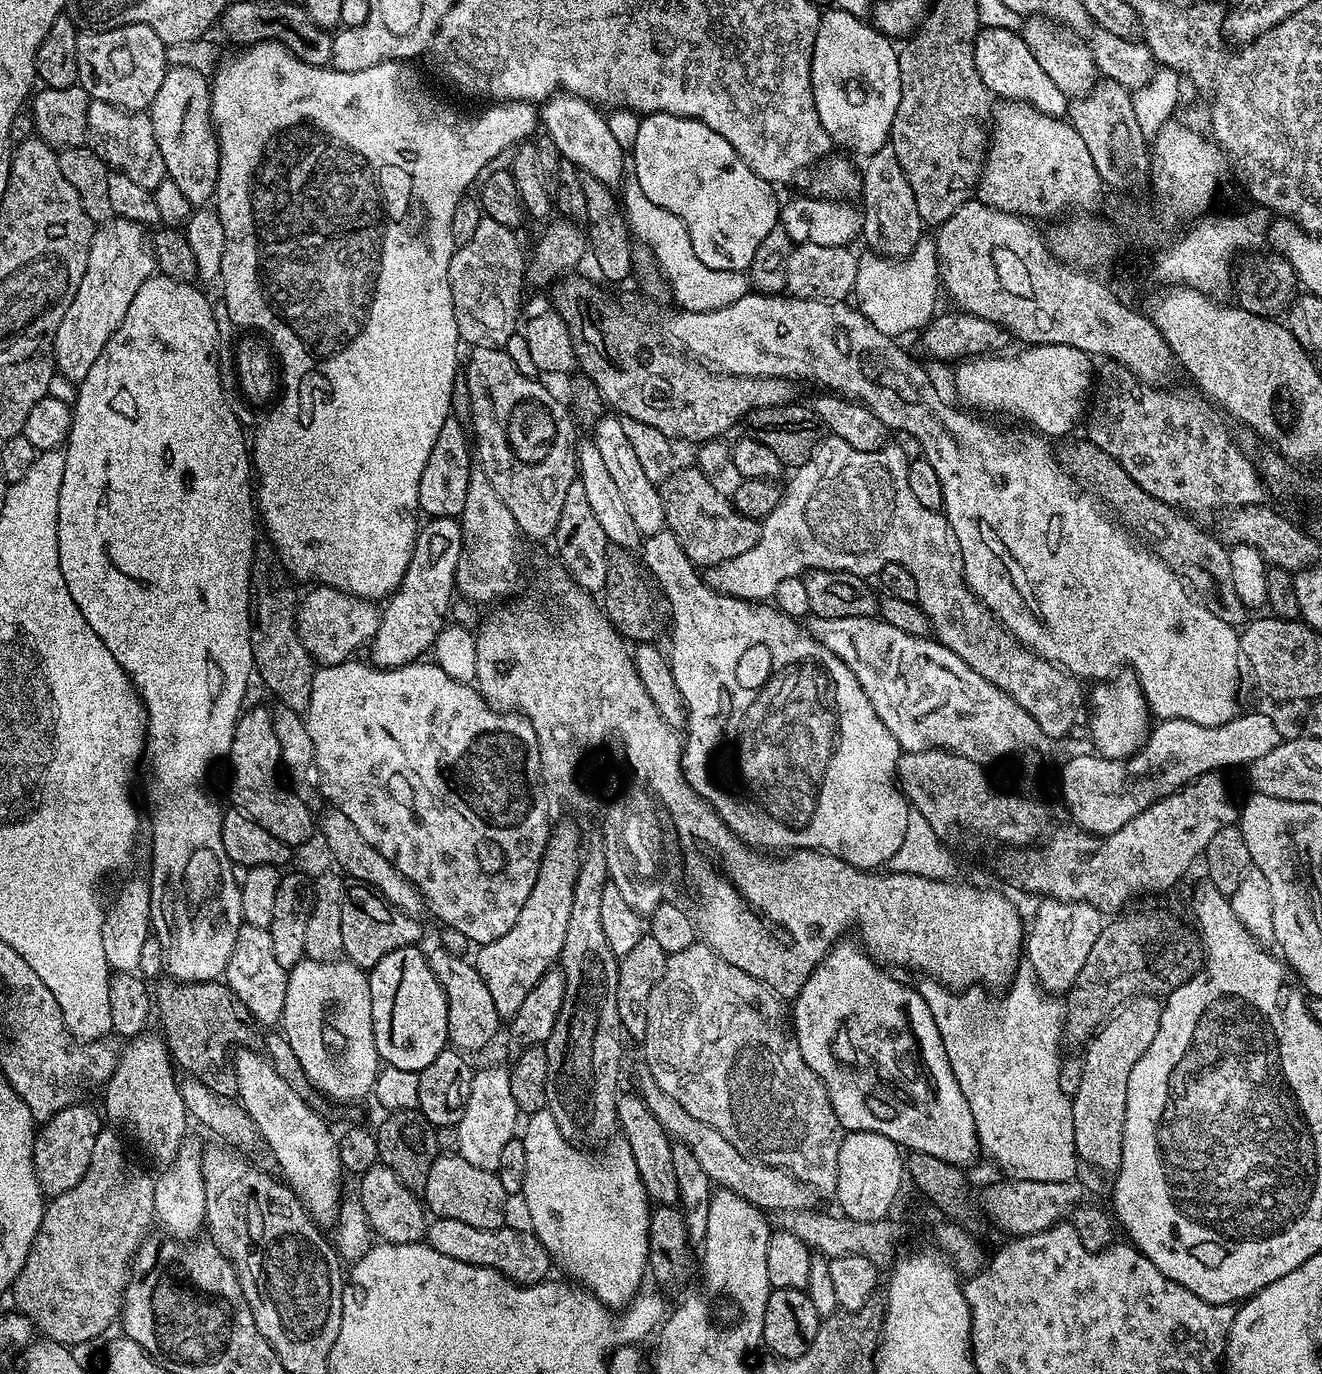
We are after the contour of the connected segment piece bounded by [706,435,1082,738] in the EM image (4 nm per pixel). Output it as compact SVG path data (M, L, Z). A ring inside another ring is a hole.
M825 435L810 454L809 460L791 473L793 476L788 480L788 489L786 487L783 489L780 504L774 510L770 510L768 515L770 524L764 524L770 528L768 534L760 534L756 545L750 550L746 550L746 554L735 556L733 560L725 560L724 563L715 565L709 571L712 573L706 576L707 583L715 591L726 596L737 596L740 600L753 602L768 602L775 597L778 582L786 582L786 578L794 578L805 572L830 570L872 578L882 570L882 566L887 564L906 566L906 570L910 570L910 574L914 574L914 582L918 582L916 603L928 615L928 623L935 639L945 644L950 650L954 650L954 654L958 654L958 658L962 658L962 662L966 662L966 666L970 666L970 670L974 670L974 674L980 674L982 678L986 678L986 682L998 686L998 690L1005 692L1022 710L1026 710L1026 714L1030 714L1030 718L1034 718L1034 722L1038 722L1038 726L1042 726L1042 730L1049 738L1066 735L1075 726L1076 715L1080 712L1081 681L1065 672L1059 664L1051 660L1044 660L1037 652L1025 648L1019 640L1013 638L1000 625L999 620L968 589L968 585L964 582L963 571L958 567L958 552L954 547L952 529L948 526L948 520L940 512L926 510L926 506L922 506L922 502L918 502L918 498L914 498L913 492L910 491L909 463L909 457L904 457L904 452L900 448L885 446L879 452L863 452L854 450L854 446L842 442L842 438ZM820 488L828 496L822 502L822 510L824 510L822 514L826 516L826 520L830 520L830 516L832 516L832 524L830 524L832 530L849 528L848 534L846 534L848 538L846 536L844 536L844 540L842 540L842 536L838 538L836 550L830 550L832 538L828 538L826 542L818 540L814 544L800 544L800 542L794 542L792 528L788 528L790 534L784 532L786 526L782 522L786 522L786 520L784 520L782 512L794 510L794 516L796 516L798 508L806 507L806 500L814 498L814 494L818 494Z

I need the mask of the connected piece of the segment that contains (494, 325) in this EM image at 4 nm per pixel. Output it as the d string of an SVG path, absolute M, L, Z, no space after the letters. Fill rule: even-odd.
M481 217L471 241L457 247L450 262L451 300L454 302L454 316L461 341L475 348L504 348L519 329L518 320L522 308L524 288L526 289L526 254L515 237L515 231L500 226L494 219Z

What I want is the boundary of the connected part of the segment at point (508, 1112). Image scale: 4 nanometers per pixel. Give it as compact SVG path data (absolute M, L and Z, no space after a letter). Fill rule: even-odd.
M484 1068L475 1073L470 1086L470 1098L466 1102L464 1117L455 1125L458 1138L461 1139L459 1155L466 1158L473 1166L495 1169L496 1160L502 1158L502 1150L511 1139L508 1132L517 1135L518 1109L514 1102L514 1094L510 1094L509 1069Z

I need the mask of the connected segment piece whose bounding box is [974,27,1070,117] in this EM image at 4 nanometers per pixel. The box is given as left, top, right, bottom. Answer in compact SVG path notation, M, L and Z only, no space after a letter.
M981 27L976 36L974 46L974 62L978 66L978 74L993 97L1001 100L1016 100L1027 104L1030 108L1047 116L1063 117L1070 103L1069 97L1054 86L1046 70L1038 66L1034 54L1030 54L1030 46L1026 46L1023 35L1019 31Z

